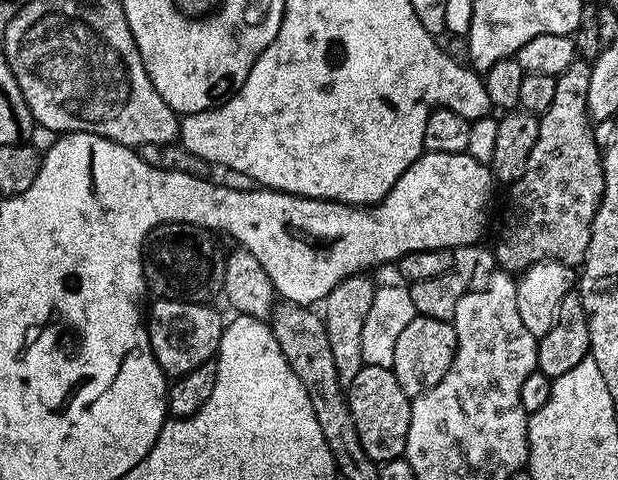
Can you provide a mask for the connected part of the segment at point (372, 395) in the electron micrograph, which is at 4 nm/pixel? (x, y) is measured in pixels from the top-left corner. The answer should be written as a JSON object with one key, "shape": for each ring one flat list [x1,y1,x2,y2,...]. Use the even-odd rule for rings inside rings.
{"shape":[[363,363,360,374,356,374,356,378,352,378,348,385,346,403,350,406,360,446,364,446,364,454,368,454,368,458,385,462,397,460,405,453,410,402,411,397,406,396,404,390,400,390,400,382,396,382,391,369]]}

